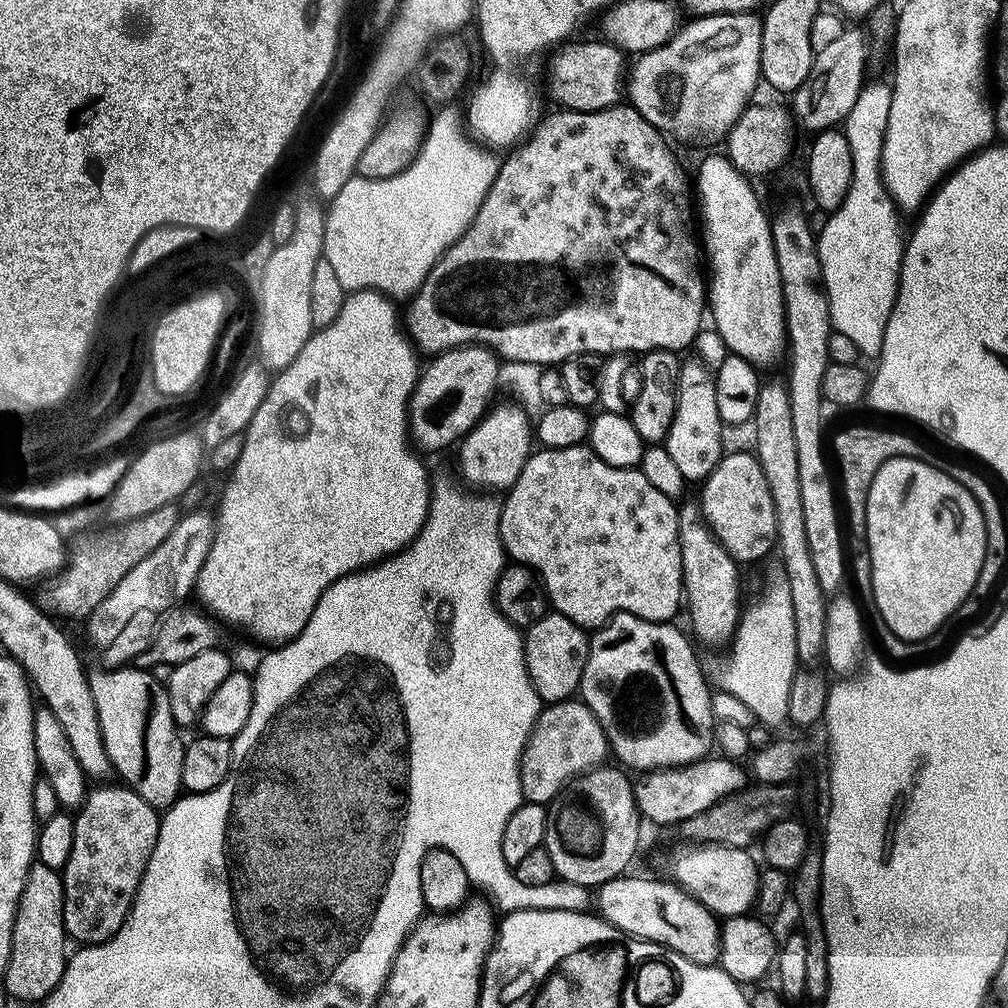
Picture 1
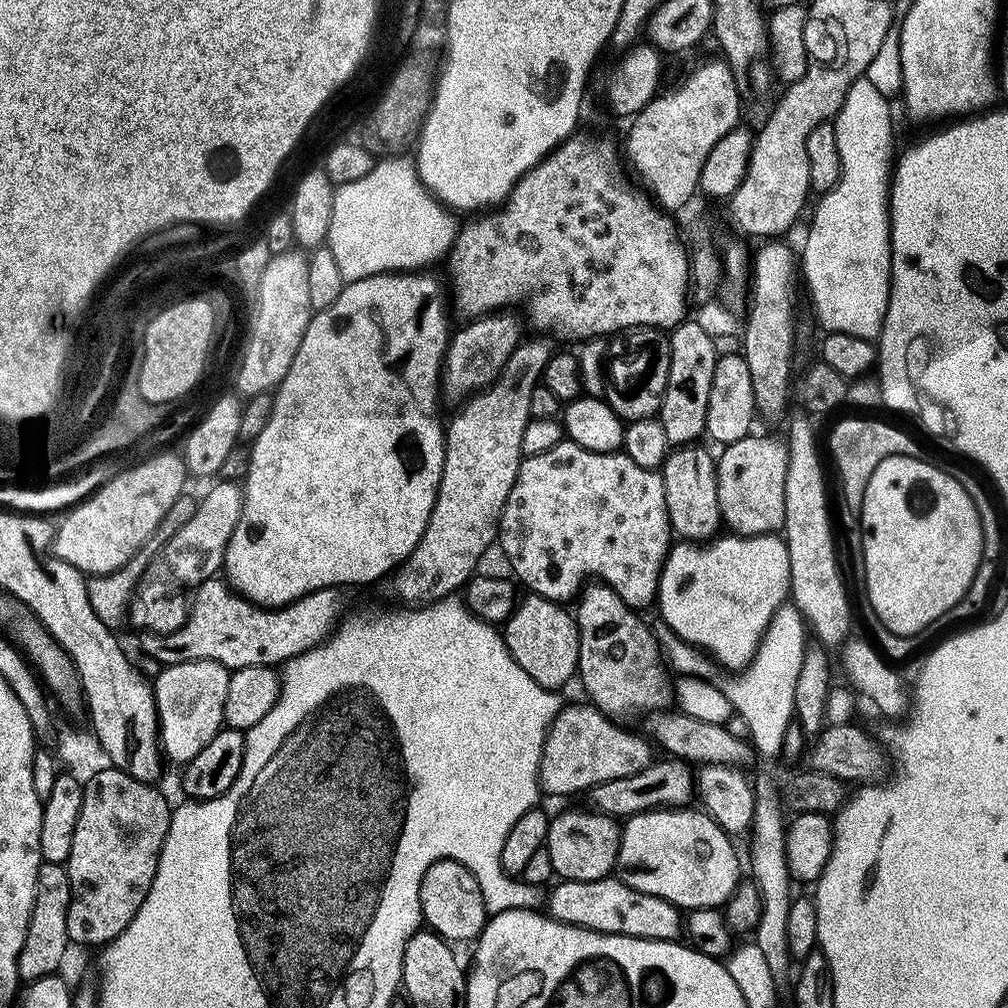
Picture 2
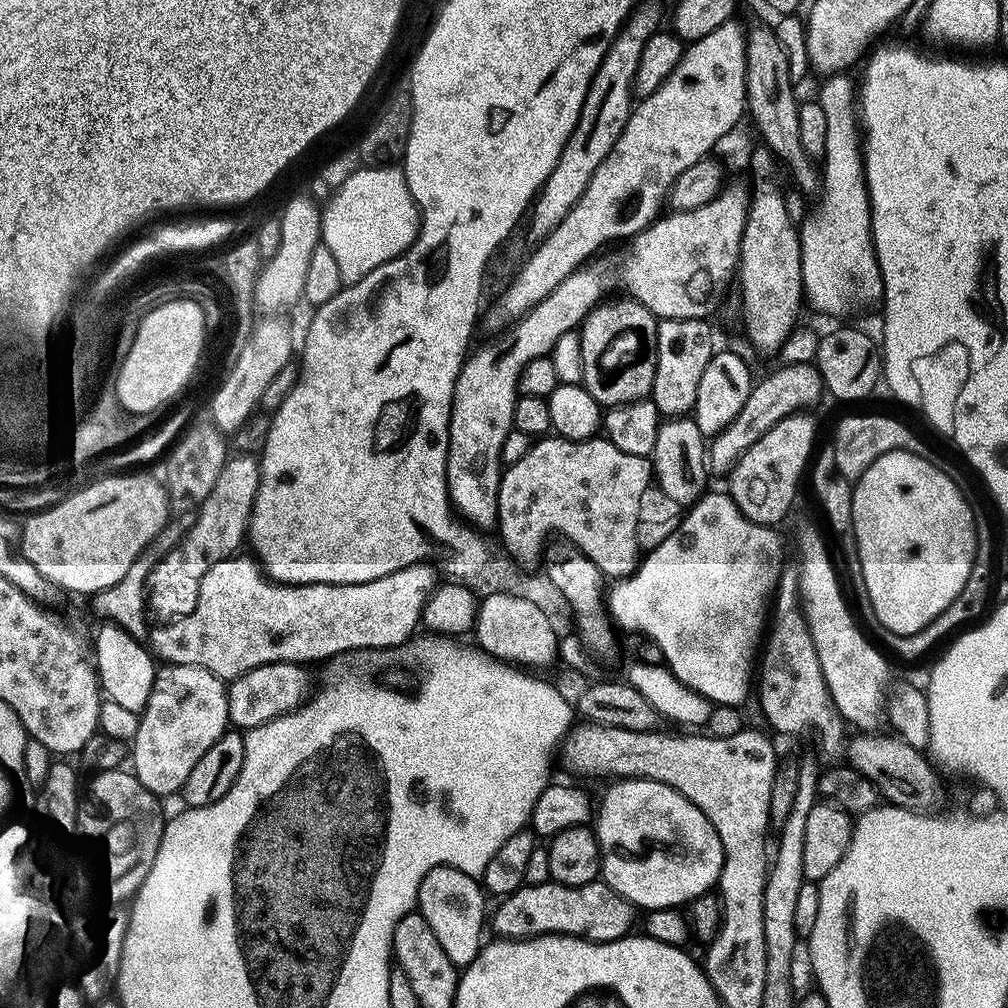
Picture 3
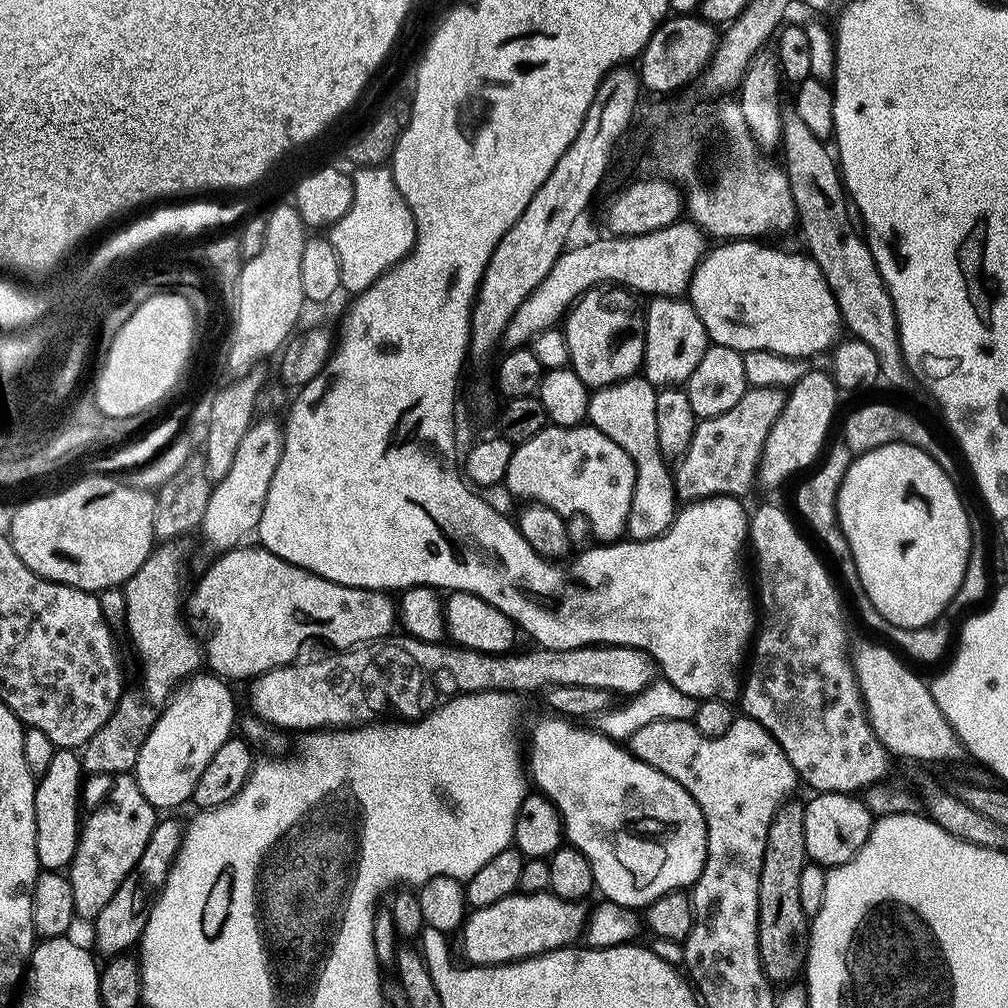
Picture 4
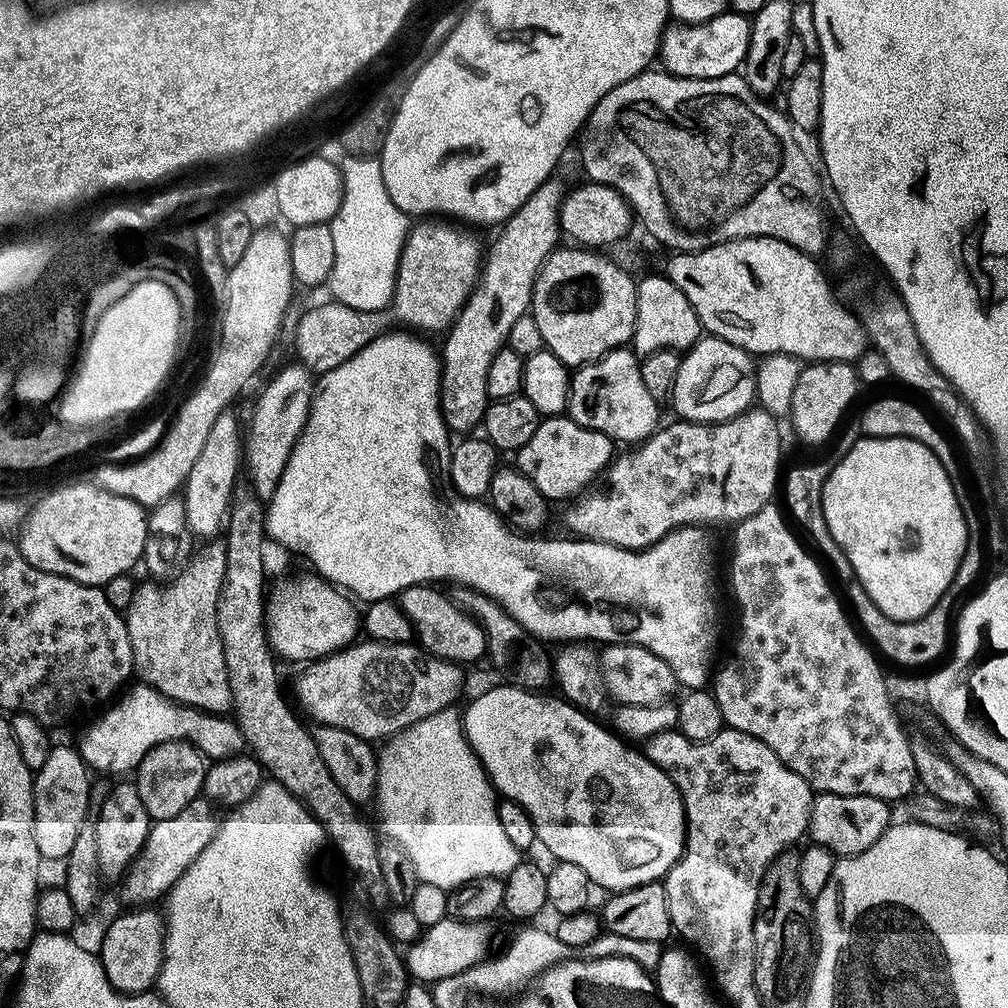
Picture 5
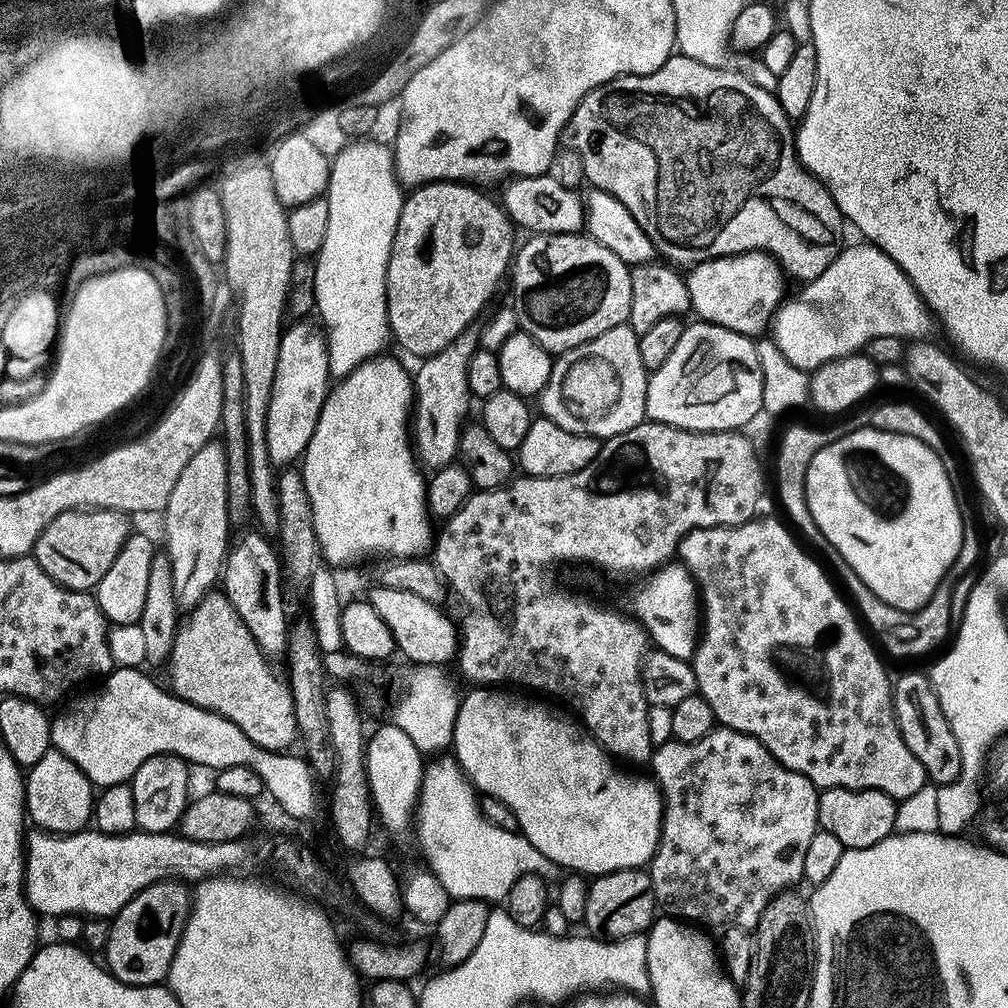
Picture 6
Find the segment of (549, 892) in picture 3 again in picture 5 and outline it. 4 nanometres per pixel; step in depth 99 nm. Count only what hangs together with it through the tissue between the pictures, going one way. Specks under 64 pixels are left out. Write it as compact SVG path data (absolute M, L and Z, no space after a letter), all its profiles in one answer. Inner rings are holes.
M444 917L429 925L420 939L413 941L405 951L405 967L409 975L419 983L434 984L446 977L462 974L466 969L487 959L494 938L491 921L467 923L455 917Z

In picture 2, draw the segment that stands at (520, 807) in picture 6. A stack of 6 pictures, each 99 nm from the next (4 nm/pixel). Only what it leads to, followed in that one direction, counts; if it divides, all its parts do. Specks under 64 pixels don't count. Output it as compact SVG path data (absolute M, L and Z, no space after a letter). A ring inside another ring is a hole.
M661 807L623 821L618 857L619 867L624 867L622 879L634 890L657 896L669 906L719 909L742 880L735 843L707 812L688 811L687 807Z

